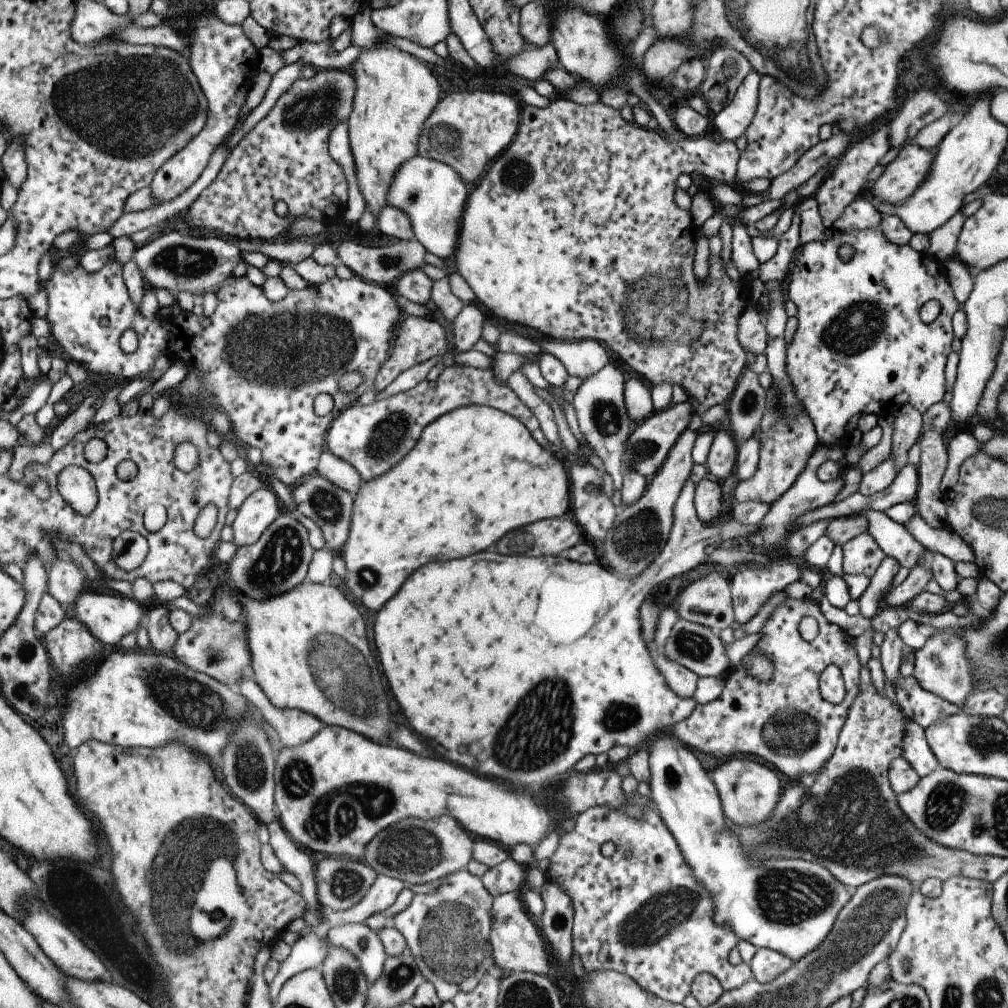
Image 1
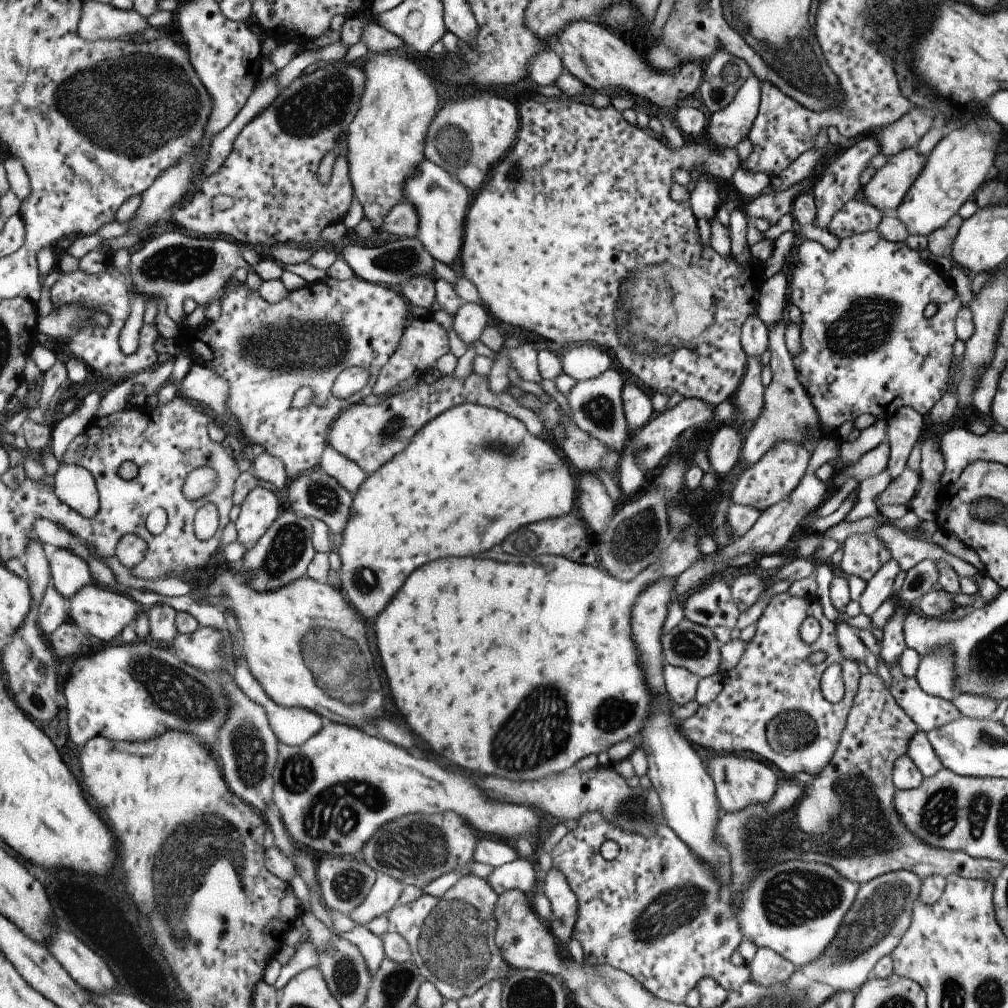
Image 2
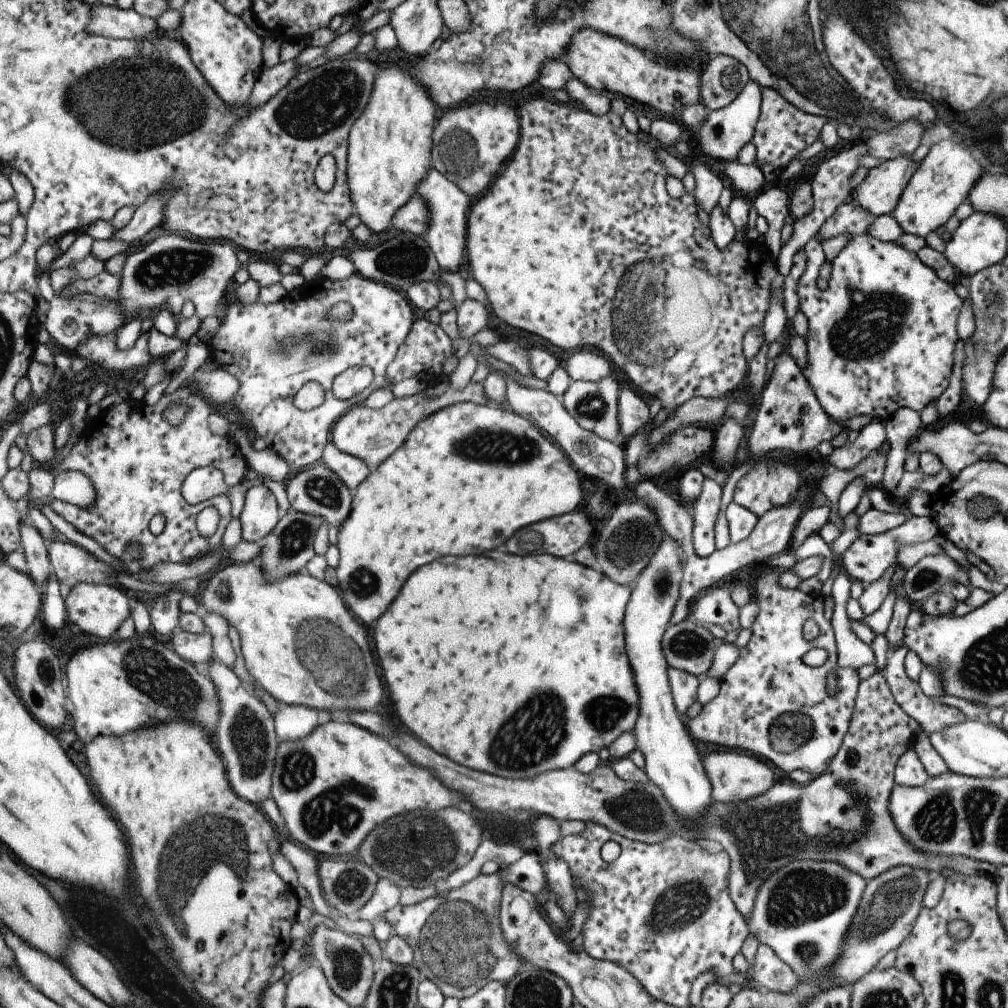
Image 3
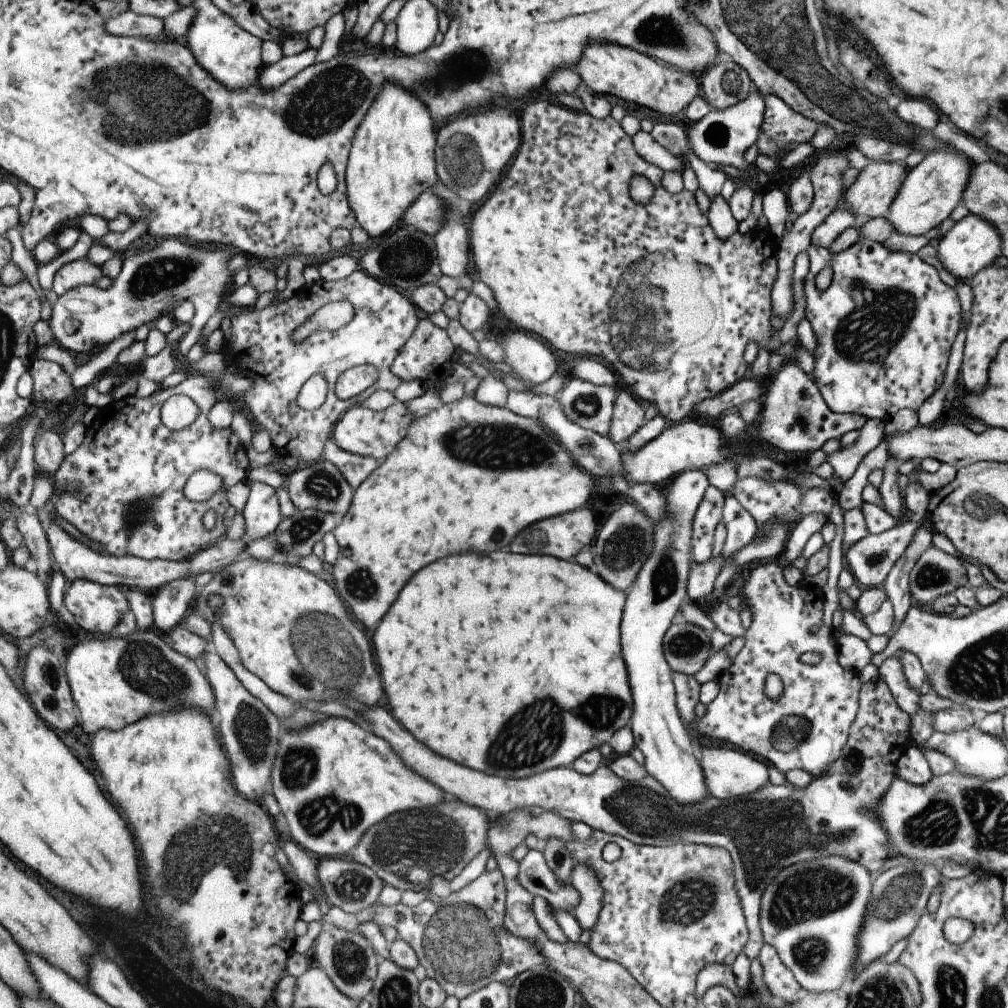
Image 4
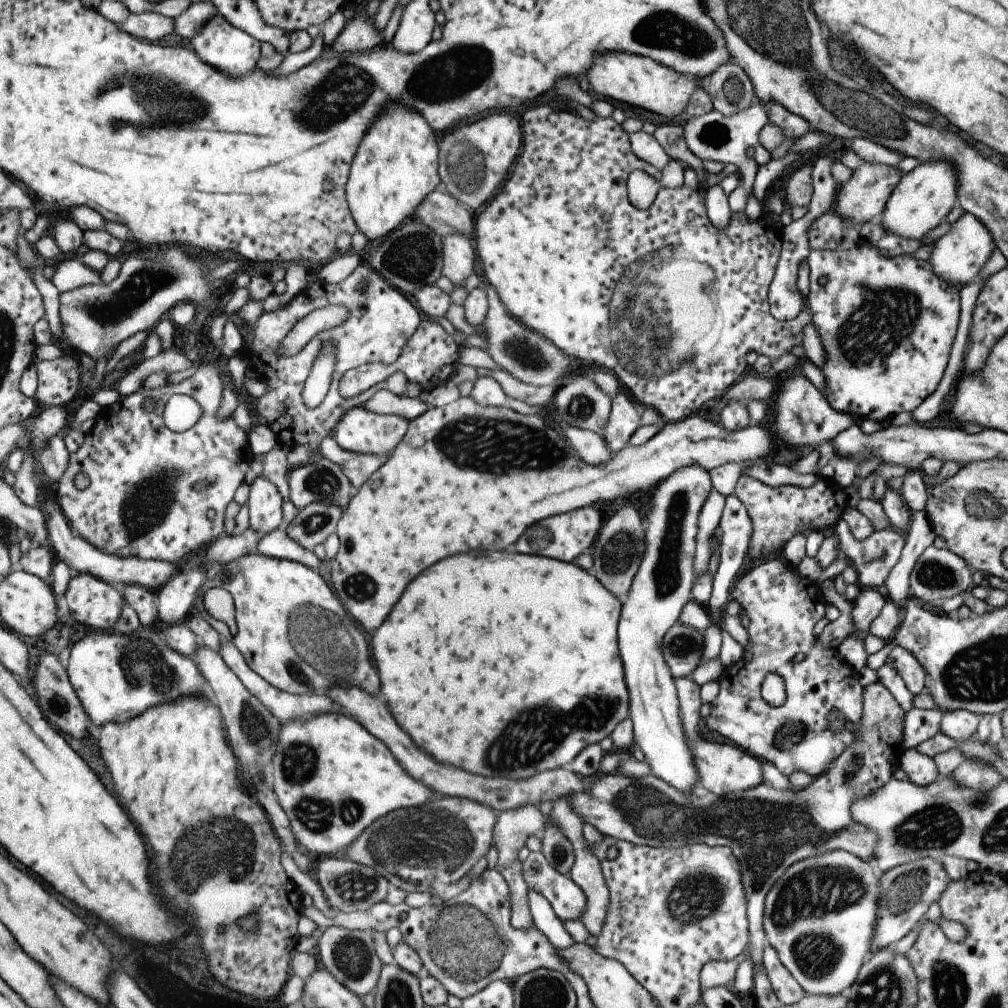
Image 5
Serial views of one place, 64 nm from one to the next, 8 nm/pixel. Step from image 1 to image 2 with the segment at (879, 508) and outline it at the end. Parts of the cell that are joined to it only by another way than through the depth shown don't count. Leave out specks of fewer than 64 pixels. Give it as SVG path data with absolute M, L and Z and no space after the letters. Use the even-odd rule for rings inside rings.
M905 468L905 470L901 472L901 476L899 476L897 480L893 480L893 482L885 488L885 492L881 492L881 494L877 496L875 504L877 504L877 506L885 506L885 504L889 504L889 506L893 506L893 504L897 504L897 506L907 506L909 500L911 500L911 498L915 496L915 492L919 490L919 484L921 484L919 472L913 472L913 470Z

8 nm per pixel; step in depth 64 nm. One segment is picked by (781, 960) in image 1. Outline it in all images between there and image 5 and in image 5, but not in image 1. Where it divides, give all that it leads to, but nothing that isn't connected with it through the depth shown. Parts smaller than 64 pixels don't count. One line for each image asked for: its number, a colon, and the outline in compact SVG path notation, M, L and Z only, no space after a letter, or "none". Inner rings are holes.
2: M757 948L747 968L751 970L751 980L757 986L765 986L765 988L787 984L791 974L795 972L795 966L791 962L787 962L785 958L781 958L777 952L769 948Z
3: M765 944L757 948L749 978L753 978L759 988L777 994L789 994L799 986L795 972L771 950L771 946Z
4: M763 944L757 958L763 968L763 980L765 980L767 988L771 990L771 994L775 998L783 1000L785 1004L797 1002L799 996L803 994L801 986L795 982L791 970L785 968L785 964L779 960L777 950L771 944Z
5: M769 944L763 950L761 966L767 974L767 980L771 982L771 988L775 992L775 996L783 1002L783 1006L793 1006L805 996L805 990L795 982L791 972L779 962L777 952Z

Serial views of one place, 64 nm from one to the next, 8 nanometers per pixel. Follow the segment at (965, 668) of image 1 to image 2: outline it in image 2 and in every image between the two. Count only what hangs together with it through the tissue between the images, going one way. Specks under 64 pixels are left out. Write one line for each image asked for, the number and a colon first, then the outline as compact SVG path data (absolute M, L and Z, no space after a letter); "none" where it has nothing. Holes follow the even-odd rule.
2: M935 648L927 656L923 656L913 678L925 694L949 702L957 694L951 648Z

